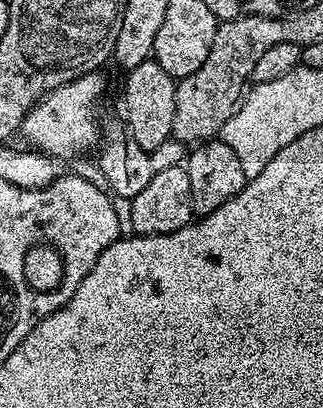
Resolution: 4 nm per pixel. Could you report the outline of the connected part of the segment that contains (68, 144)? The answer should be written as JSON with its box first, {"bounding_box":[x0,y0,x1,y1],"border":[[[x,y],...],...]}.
{"bounding_box":[19,72,105,159],"border":[[[100,72],[85,73],[41,98],[21,123],[19,133],[25,136],[24,144],[54,159],[81,157],[92,149],[94,152],[103,133],[102,126],[97,126],[97,104],[105,93],[101,76]]]}

